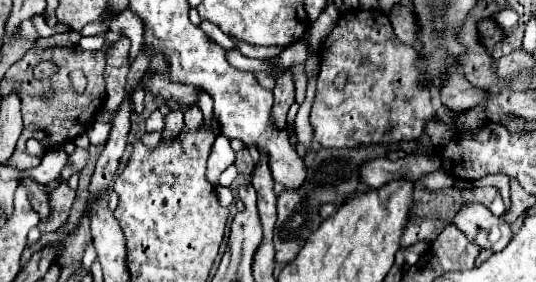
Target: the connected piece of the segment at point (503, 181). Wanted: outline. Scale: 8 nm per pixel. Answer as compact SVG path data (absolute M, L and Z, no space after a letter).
M503 174L489 175L472 181L474 187L497 187L501 191L501 197L503 197L503 203L505 203L507 211L509 211L509 203L511 203L509 182L510 177Z

